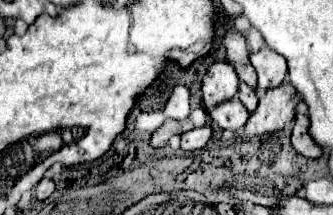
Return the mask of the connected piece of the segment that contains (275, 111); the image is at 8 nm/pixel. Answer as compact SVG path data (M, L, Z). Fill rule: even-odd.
M283 82L279 88L267 90L267 94L259 102L259 108L251 114L239 138L251 140L259 134L273 134L277 130L283 130L289 122L293 122L297 102L299 96L289 82Z

